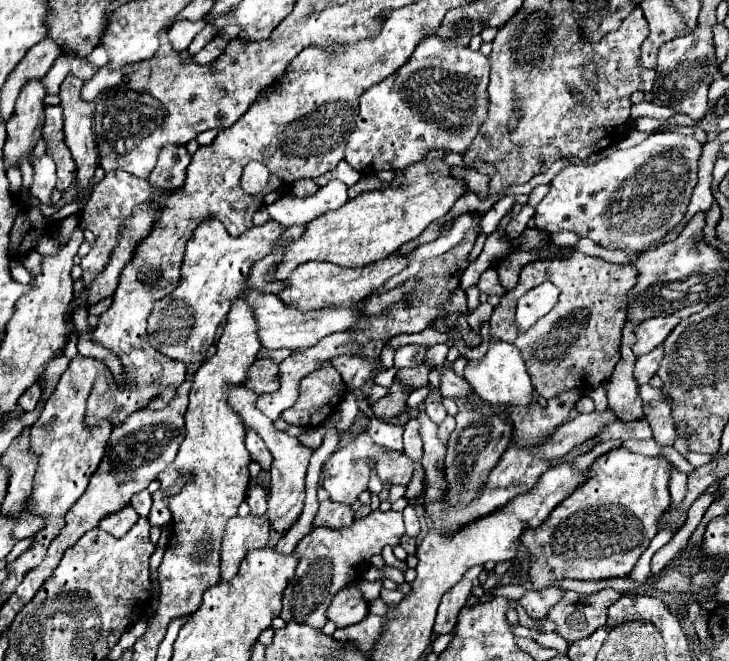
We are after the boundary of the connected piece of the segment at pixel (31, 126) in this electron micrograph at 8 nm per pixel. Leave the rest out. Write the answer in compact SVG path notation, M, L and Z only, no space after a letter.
M31 79L21 89L15 113L7 121L7 143L5 143L5 163L7 165L19 165L19 159L27 159L27 155L33 151L35 143L41 137L43 119L45 119L45 87L41 79Z

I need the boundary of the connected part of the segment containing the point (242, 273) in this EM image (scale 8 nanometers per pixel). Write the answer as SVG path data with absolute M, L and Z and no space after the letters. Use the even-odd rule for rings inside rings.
M221 221L201 223L187 243L179 285L173 289L173 293L155 301L149 315L147 327L151 329L149 341L153 347L175 361L203 361L207 347L215 343L217 327L225 319L231 301L243 291L251 263L271 251L283 229L285 227L275 221L267 221L265 225L251 227L241 237L231 237Z

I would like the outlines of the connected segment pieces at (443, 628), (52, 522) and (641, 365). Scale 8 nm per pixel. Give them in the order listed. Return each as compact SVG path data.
M471 567L471 571L467 571L463 575L463 579L443 595L441 605L437 609L437 619L435 619L435 633L449 633L457 621L457 615L461 611L461 607L465 605L467 595L471 593L471 581L479 577L479 573L483 571L483 567Z
M81 355L71 359L67 371L59 379L53 395L47 399L39 419L31 425L31 451L35 451L39 455L39 467L37 467L37 473L35 473L33 499L31 499L29 507L35 513L45 517L45 525L33 537L35 545L29 551L25 551L23 555L19 555L13 563L9 563L11 575L1 583L1 587L5 591L5 599L21 583L23 575L43 561L49 543L59 535L59 531L65 525L67 511L83 495L83 491L85 491L85 487L89 483L89 477L93 475L93 471L97 469L97 465L99 465L99 461L103 457L105 443L109 439L109 433L111 433L113 425L109 423L109 419L101 419L101 423L95 425L95 427L87 425L87 421L85 421L85 417L87 417L87 413L85 413L87 397L89 397L91 387L93 387L95 379L99 375L109 375L109 369L105 367L103 361L99 361L99 359L81 359Z
M659 345L651 353L639 357L639 361L635 365L635 379L637 379L639 385L647 383L657 373L661 359L663 359L663 345Z

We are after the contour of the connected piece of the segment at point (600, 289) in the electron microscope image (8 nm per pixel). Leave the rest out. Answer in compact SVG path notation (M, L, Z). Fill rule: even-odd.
M579 251L571 253L567 259L533 261L523 267L517 287L507 291L501 297L501 303L493 309L489 319L489 335L491 339L499 337L503 341L517 337L513 345L525 359L533 387L545 399L551 399L555 393L573 387L589 389L597 383L603 383L619 361L621 327L627 319L627 293L635 287L635 283L637 271L633 263L609 263L601 257L589 257ZM543 281L559 285L559 301L529 331L517 333L513 323L517 299Z

